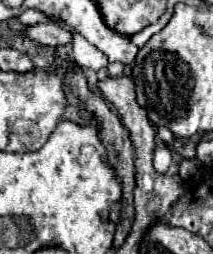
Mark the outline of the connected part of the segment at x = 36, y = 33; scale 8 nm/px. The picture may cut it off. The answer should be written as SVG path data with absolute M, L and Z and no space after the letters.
M41 23L41 25L29 25L23 29L23 35L27 39L31 39L37 45L67 45L71 43L71 35L69 31L65 31L63 27L57 27L55 23Z

